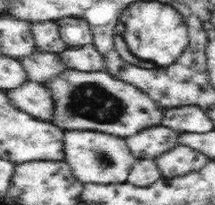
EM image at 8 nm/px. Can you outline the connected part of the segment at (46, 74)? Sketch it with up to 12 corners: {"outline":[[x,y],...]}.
{"outline":[[38,52],[20,61],[28,80],[48,84],[69,70],[58,54]]}

